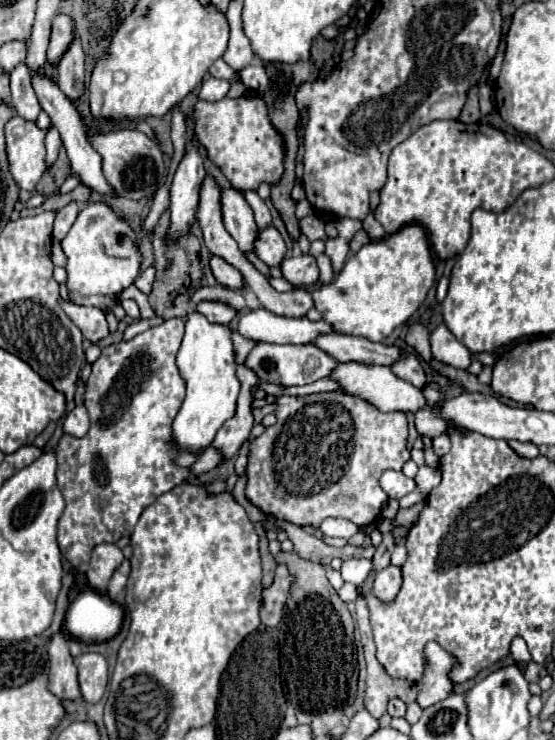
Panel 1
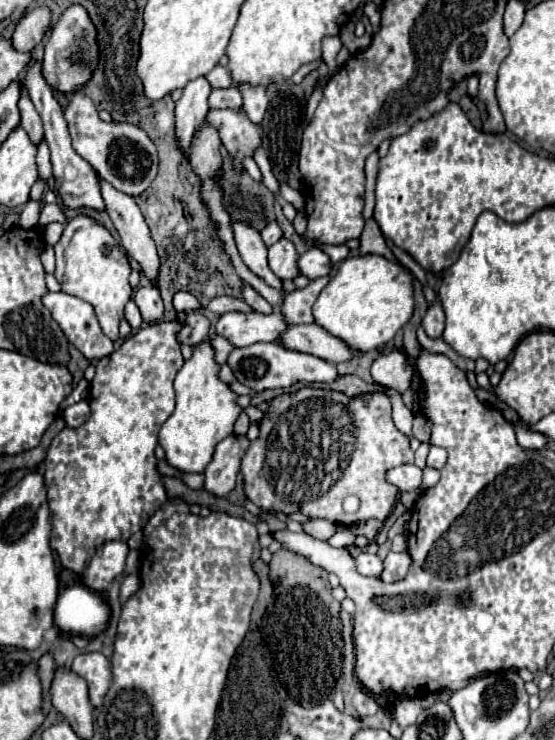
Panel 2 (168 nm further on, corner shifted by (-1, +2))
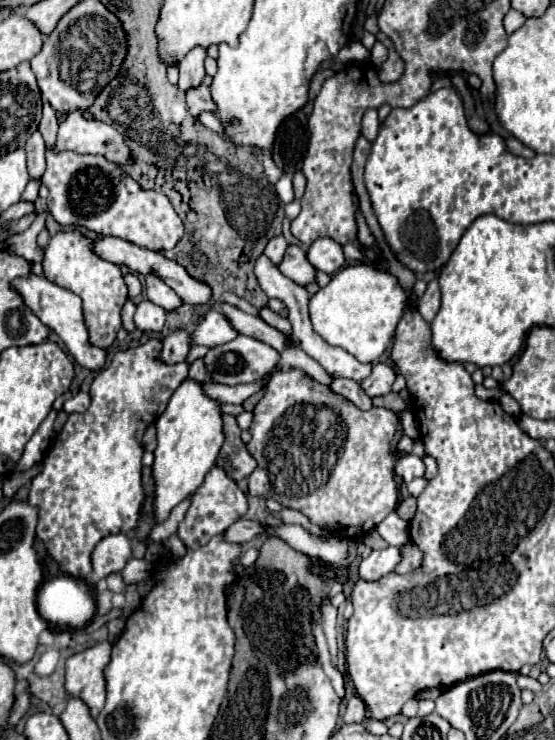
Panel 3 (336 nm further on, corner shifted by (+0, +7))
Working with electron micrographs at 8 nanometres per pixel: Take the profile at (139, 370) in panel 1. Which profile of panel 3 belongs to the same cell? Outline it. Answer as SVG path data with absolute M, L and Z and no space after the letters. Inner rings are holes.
M150 338L146 344L140 344L136 348L116 352L110 366L102 368L90 386L90 408L82 414L68 416L64 428L56 434L56 440L44 458L42 472L32 480L28 502L40 508L36 534L46 544L48 552L60 564L60 568L70 576L86 578L90 574L92 548L104 536L130 534L138 526L140 512L146 500L146 492L142 486L144 432L156 422L160 412L164 412L164 404L168 404L172 392L188 376L186 362L164 364L164 360L160 360L160 352L162 342L156 338Z

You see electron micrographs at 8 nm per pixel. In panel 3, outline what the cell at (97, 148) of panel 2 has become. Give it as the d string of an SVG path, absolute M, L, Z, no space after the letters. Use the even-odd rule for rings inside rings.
M74 110L60 122L56 150L74 150L78 154L98 154L118 166L132 164L134 156L114 126L86 118L82 110Z

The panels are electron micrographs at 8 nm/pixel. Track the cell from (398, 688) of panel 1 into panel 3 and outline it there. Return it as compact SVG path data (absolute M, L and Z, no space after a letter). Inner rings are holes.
M352 696L346 704L346 714L344 714L344 722L346 724L354 724L354 722L362 722L362 718L366 716L366 704L362 698Z

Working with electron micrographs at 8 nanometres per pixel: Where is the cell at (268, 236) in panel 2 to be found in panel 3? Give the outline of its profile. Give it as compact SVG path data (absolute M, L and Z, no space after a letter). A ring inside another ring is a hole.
M274 236L268 244L266 244L266 250L264 250L264 254L278 266L280 264L280 260L282 260L282 256L284 256L284 250L286 250L286 240L284 240L284 236Z

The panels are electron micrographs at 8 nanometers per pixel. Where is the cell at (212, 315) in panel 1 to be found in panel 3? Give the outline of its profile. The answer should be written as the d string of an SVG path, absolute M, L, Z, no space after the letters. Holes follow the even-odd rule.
M178 328L174 332L170 332L164 338L164 350L162 350L162 360L164 362L182 362L186 360L192 344L188 344L188 336L190 332L186 332L184 328Z

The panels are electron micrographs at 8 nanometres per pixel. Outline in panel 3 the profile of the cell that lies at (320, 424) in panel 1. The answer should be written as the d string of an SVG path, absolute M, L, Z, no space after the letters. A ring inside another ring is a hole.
M288 368L288 370L278 370L270 380L268 380L268 390L264 394L264 398L256 404L254 408L254 420L250 426L252 432L252 440L246 444L250 456L258 462L254 472L248 476L248 492L250 496L258 496L258 498L272 498L276 502L280 502L286 508L294 508L304 512L310 522L330 530L330 532L340 532L340 538L362 538L366 532L370 532L372 528L376 528L376 524L380 524L380 520L384 520L392 510L396 510L396 502L398 502L398 488L394 482L394 466L396 460L400 460L400 456L404 456L406 452L400 452L394 446L394 438L398 432L398 416L392 410L386 408L376 408L372 406L370 410L360 410L356 408L352 402L348 402L344 396L334 394L328 386L316 382L314 378L310 378L306 372L298 370L298 368Z

